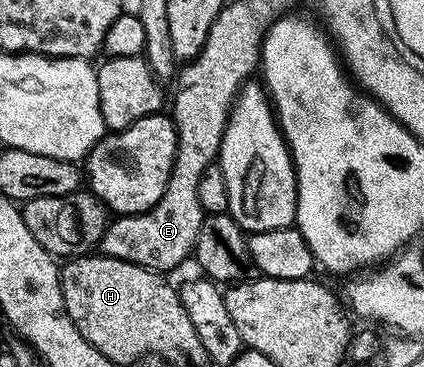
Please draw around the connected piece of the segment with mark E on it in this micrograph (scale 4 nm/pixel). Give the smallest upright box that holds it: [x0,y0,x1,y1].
[99,59,237,271]

